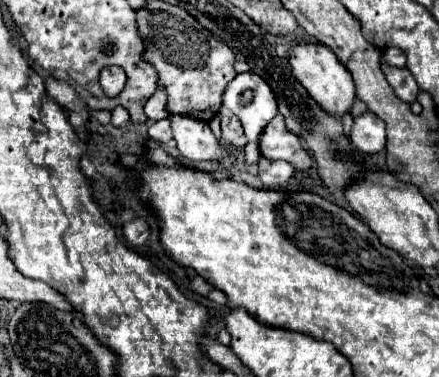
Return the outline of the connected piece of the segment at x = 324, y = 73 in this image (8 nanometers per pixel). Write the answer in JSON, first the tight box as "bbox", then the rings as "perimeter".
{"bbox":[289,42,357,118],"perimeter":[[[297,42],[297,46],[291,48],[289,52],[289,62],[297,80],[303,84],[309,96],[321,104],[321,108],[327,114],[341,118],[351,112],[351,106],[357,98],[355,82],[351,78],[351,72],[339,62],[333,50],[329,50],[325,44],[319,44],[319,42]]]}

